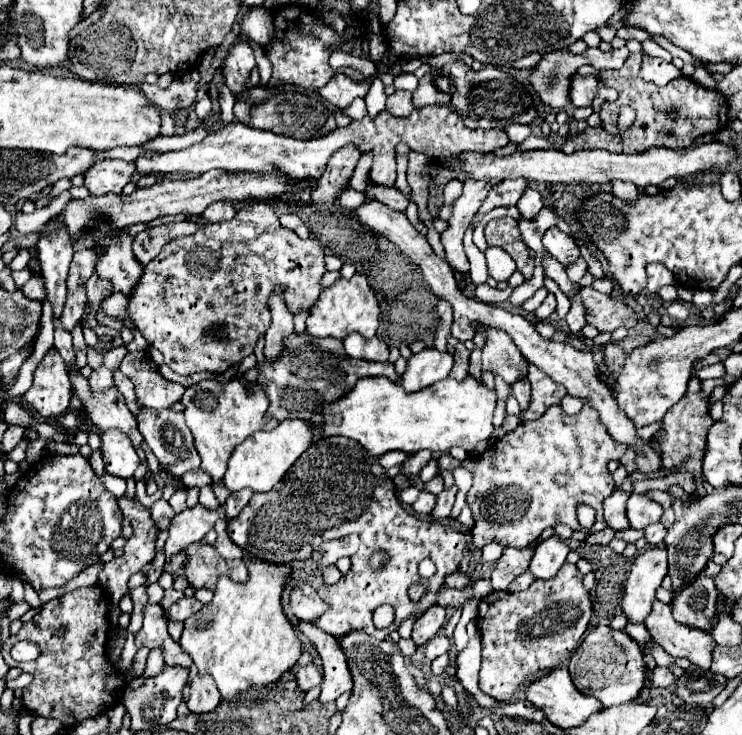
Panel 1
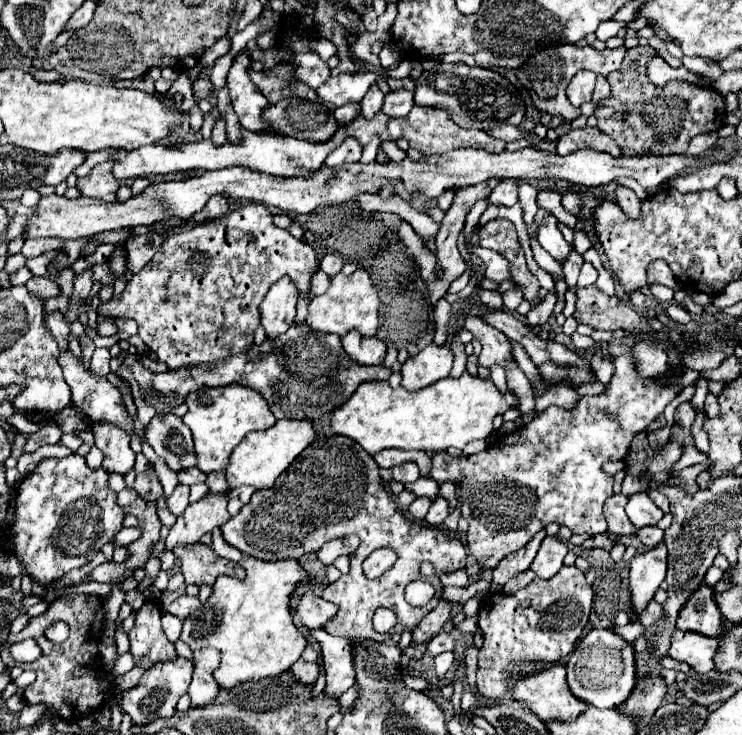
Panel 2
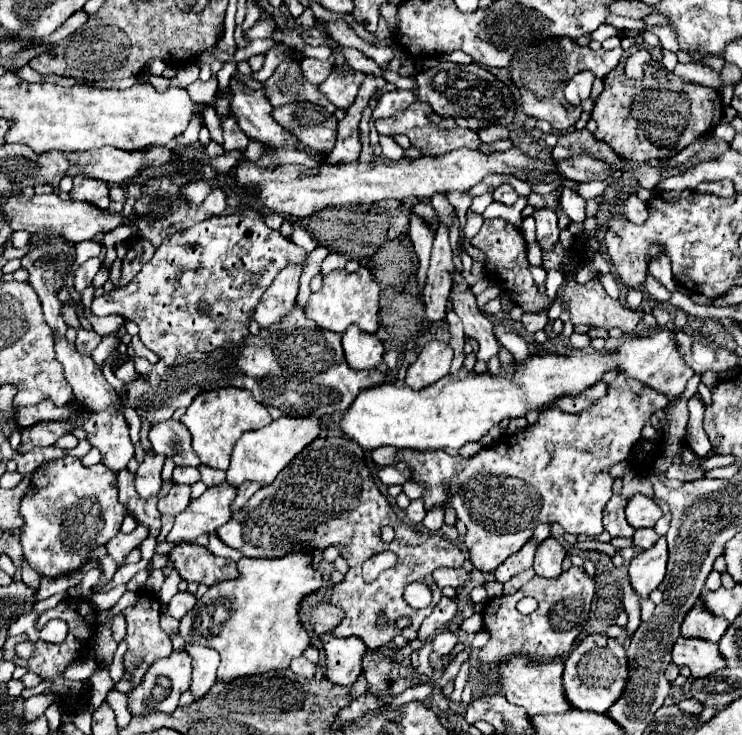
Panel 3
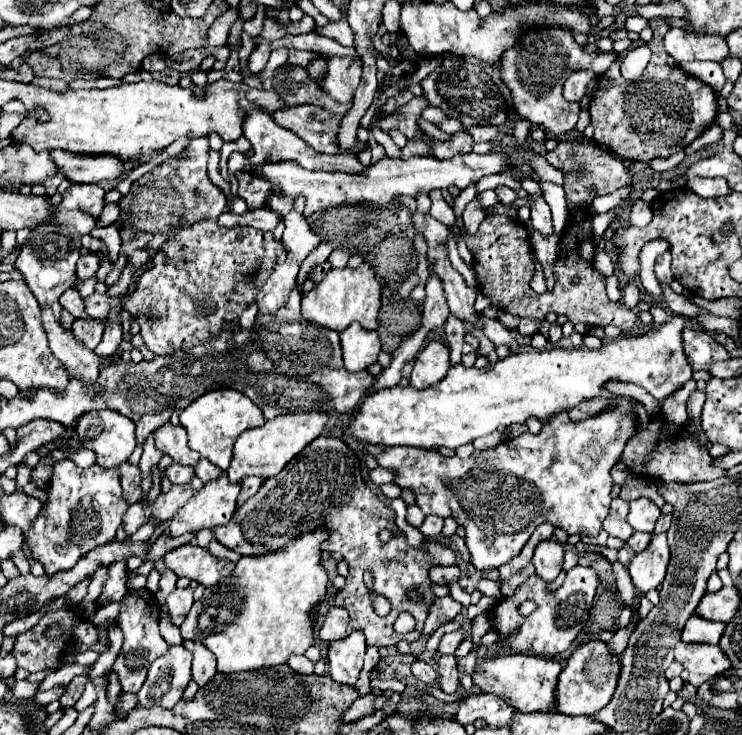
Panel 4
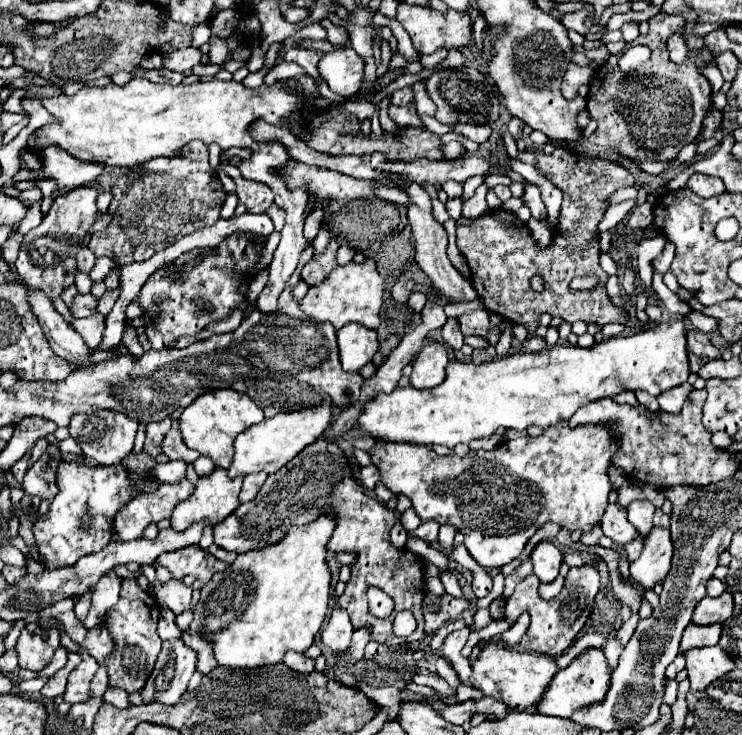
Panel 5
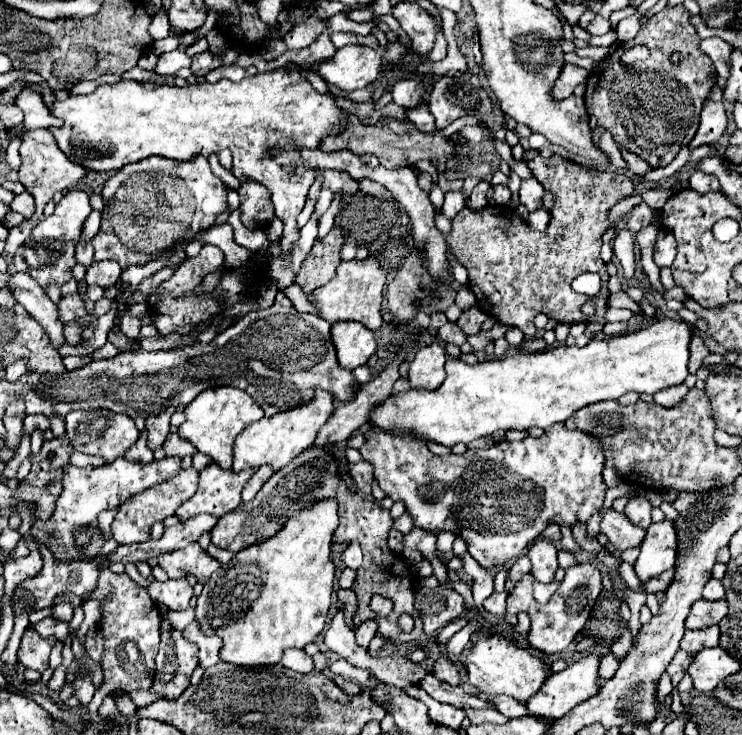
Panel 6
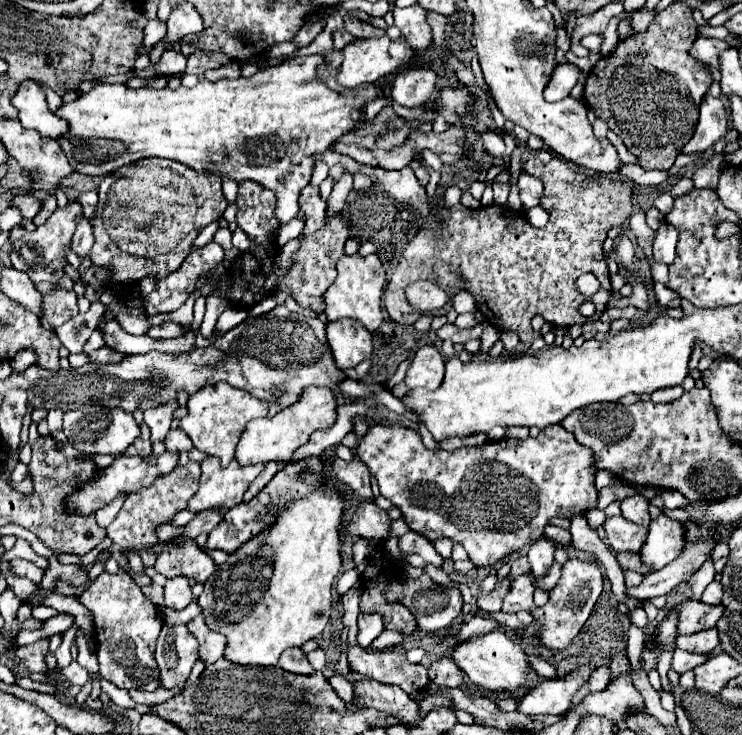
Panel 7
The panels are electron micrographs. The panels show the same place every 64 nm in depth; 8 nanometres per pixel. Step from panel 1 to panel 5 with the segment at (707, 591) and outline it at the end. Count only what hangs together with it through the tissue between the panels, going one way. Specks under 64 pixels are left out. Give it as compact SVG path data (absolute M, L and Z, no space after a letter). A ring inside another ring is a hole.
M688 624L684 630L680 648L690 650L690 648L700 648L700 646L716 646L720 640L722 626L720 624L710 624L710 626L698 626L698 624Z

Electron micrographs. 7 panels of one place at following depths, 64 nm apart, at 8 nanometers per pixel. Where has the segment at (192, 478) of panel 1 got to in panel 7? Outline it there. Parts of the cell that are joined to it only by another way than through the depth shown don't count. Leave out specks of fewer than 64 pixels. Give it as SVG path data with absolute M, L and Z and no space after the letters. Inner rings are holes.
M164 452L162 456L150 456L150 458L138 458L138 456L120 456L116 458L108 468L100 470L100 476L96 476L96 484L80 484L68 500L64 500L66 512L80 512L80 516L94 514L96 510L108 506L118 496L128 496L132 492L138 492L140 488L148 488L148 484L160 476L166 476L172 472L172 468L178 466L178 456L174 452Z

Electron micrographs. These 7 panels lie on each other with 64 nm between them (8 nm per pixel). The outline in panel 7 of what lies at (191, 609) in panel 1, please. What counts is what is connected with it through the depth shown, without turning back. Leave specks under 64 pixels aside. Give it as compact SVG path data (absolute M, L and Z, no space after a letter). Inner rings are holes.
M184 576L170 578L164 586L164 602L168 608L184 610L192 602L192 588L188 584L188 578Z

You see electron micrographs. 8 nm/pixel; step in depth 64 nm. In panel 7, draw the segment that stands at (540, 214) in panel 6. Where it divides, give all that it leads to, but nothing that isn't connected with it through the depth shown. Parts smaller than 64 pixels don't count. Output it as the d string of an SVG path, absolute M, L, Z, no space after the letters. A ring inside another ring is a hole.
M536 206L536 208L528 210L528 222L536 228L542 228L548 222L548 212L544 212L542 206Z

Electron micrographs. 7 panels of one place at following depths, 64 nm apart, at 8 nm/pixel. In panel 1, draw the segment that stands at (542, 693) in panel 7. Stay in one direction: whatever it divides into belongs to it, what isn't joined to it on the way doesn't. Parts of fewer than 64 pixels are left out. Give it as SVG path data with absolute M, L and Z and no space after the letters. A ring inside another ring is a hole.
M610 626L592 628L580 648L570 656L570 676L580 692L592 694L604 706L632 702L646 682L644 650L624 630L612 630Z

